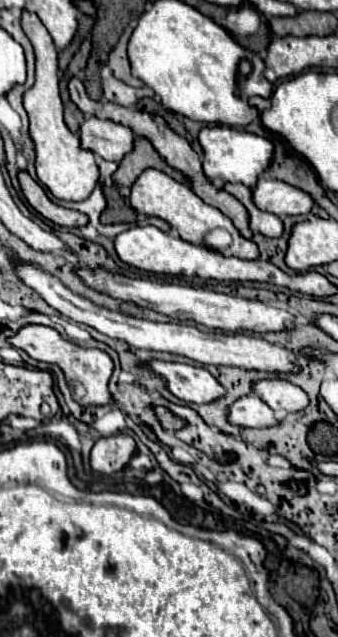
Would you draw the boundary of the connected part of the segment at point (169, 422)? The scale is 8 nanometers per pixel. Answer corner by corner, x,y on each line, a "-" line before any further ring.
157,407
157,409
155,409
155,413
157,413
157,417
161,419
161,425
163,425
165,429
169,429
169,431
179,429
179,427
183,427
183,425
185,425
185,421
183,421
183,419
173,417
165,407

